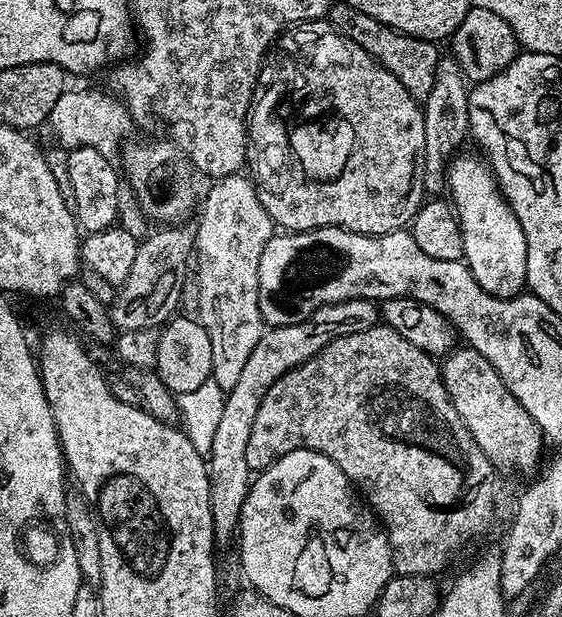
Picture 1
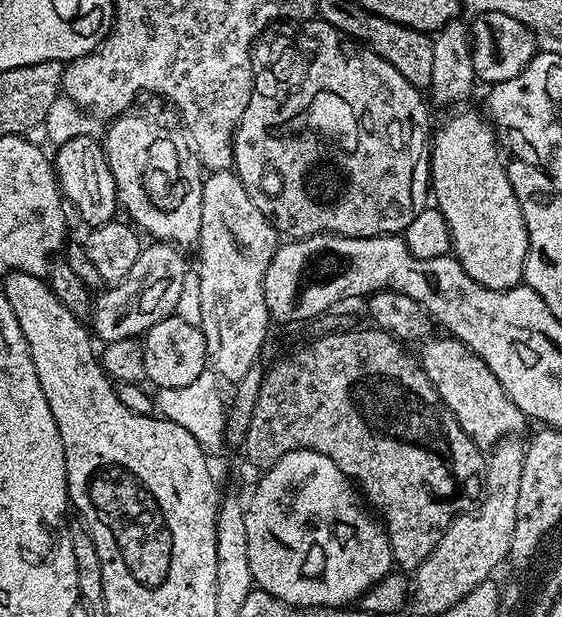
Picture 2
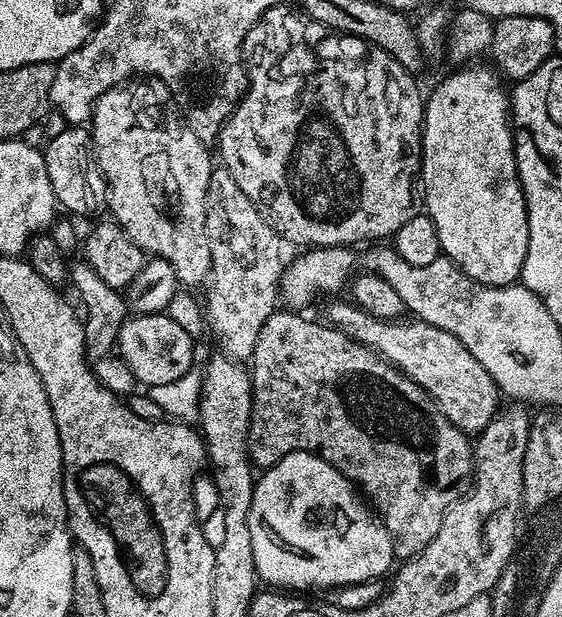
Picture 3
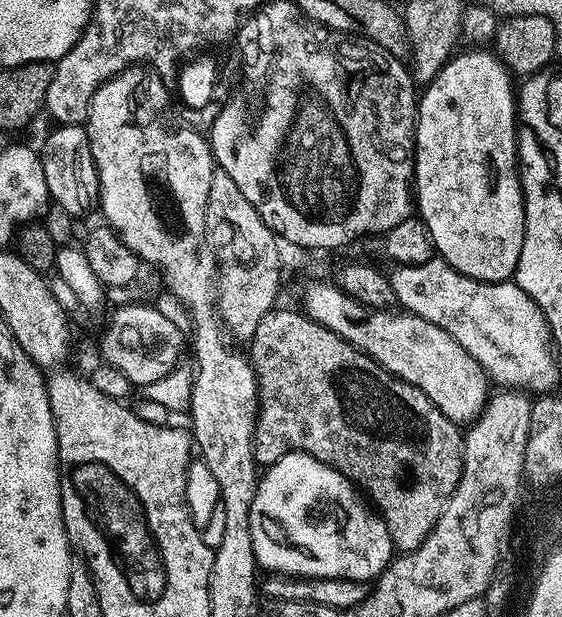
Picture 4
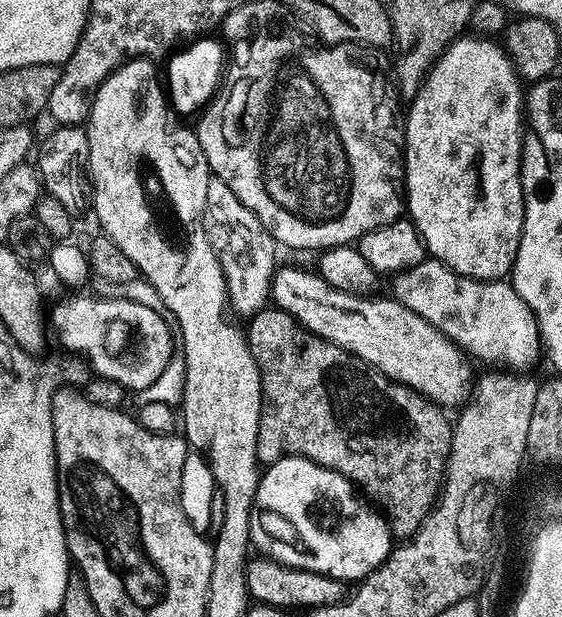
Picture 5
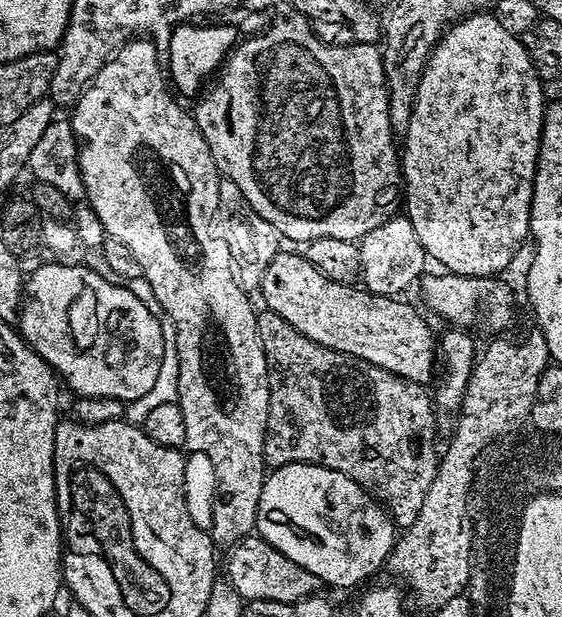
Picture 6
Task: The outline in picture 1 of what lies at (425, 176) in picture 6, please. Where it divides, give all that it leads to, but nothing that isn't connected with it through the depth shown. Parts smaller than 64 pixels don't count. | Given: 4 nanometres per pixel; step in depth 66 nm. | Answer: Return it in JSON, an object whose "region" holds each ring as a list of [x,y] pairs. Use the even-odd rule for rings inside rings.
{"region":[[[456,154],[452,156],[447,170],[446,192],[460,223],[464,247],[462,260],[482,290],[498,298],[519,296],[528,282],[526,234],[522,234],[522,226],[514,210],[500,193],[492,169],[479,155],[476,156]]]}

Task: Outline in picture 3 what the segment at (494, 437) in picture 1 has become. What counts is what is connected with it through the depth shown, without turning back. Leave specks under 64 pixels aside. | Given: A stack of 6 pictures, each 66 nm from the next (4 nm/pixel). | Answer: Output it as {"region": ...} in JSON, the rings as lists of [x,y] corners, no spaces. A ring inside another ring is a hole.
{"region":[[[345,300],[329,306],[331,327],[339,328],[351,340],[357,340],[367,348],[373,348],[388,363],[406,373],[436,401],[442,414],[446,414],[455,428],[465,434],[478,434],[496,417],[502,407],[500,389],[494,378],[490,378],[486,366],[482,366],[482,362],[478,362],[478,358],[474,358],[474,354],[470,354],[470,350],[466,350],[466,346],[462,346],[454,334],[446,334],[446,330],[438,330],[438,326],[430,326],[419,318],[409,319],[409,324],[379,320],[363,312],[355,303]]]}

